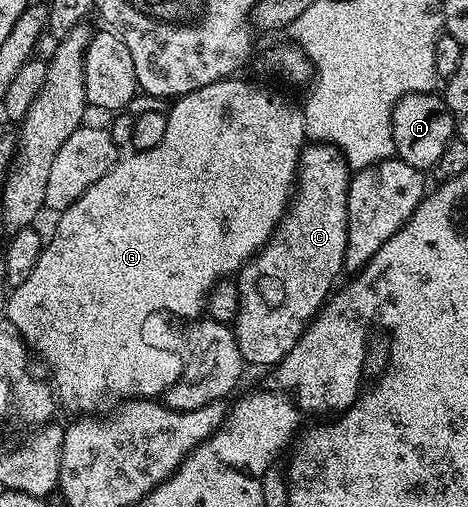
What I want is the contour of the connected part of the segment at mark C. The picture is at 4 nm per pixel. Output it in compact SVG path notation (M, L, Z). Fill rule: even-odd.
M310 143L303 148L302 156L298 159L296 188L290 198L289 205L286 207L286 213L282 216L282 221L279 223L277 229L274 230L273 237L236 274L238 290L240 291L240 311L236 315L234 322L232 322L232 328L236 343L240 347L240 355L247 366L266 365L265 367L273 367L280 364L292 351L292 347L296 347L296 343L300 339L302 332L310 326L310 322L313 321L318 310L326 304L328 298L331 296L332 290L335 288L335 286L333 287L334 280L337 279L338 272L341 274L344 269L344 255L346 254L346 244L348 243L348 203L346 202L346 192L350 190L351 176L352 170L346 163L346 157L335 145Z

